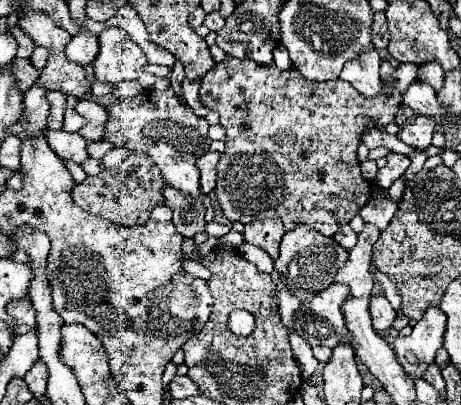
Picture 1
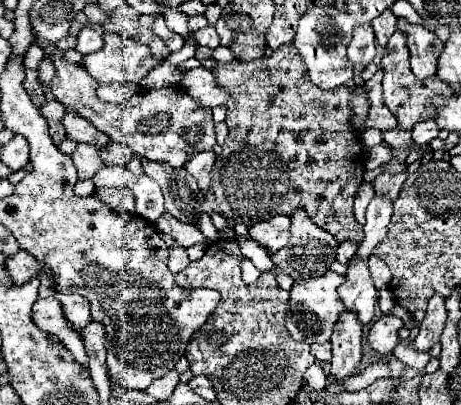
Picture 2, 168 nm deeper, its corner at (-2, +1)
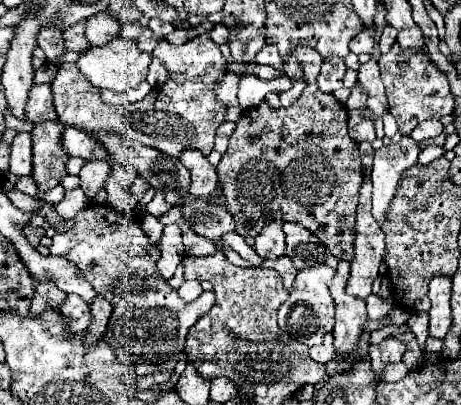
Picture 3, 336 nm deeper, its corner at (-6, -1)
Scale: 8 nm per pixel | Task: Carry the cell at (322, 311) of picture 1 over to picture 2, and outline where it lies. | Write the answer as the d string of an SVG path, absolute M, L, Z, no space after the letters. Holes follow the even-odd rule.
M327 271L323 277L311 277L307 281L295 281L289 297L285 327L295 341L325 343L329 341L335 321L343 311L343 301L337 295L337 287L343 283L343 275Z

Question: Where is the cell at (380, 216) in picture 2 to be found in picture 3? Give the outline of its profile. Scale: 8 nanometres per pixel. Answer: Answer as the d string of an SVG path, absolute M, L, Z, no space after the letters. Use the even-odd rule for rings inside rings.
M401 137L399 143L383 145L375 151L371 181L373 181L373 217L379 225L387 221L387 211L399 187L399 179L407 169L411 169L417 163L417 155L419 145L411 137Z

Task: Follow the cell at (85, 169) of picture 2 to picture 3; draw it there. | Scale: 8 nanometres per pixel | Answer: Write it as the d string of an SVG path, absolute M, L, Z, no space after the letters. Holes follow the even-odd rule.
M85 161L81 167L79 179L81 179L81 189L85 195L91 199L101 187L105 187L105 179L109 175L111 167L107 161Z

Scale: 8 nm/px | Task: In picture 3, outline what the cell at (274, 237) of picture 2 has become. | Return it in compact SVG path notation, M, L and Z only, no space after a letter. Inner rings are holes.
M271 221L255 237L255 251L261 257L277 259L277 257L285 255L285 235L283 235L283 229L281 227L283 227L281 221Z

